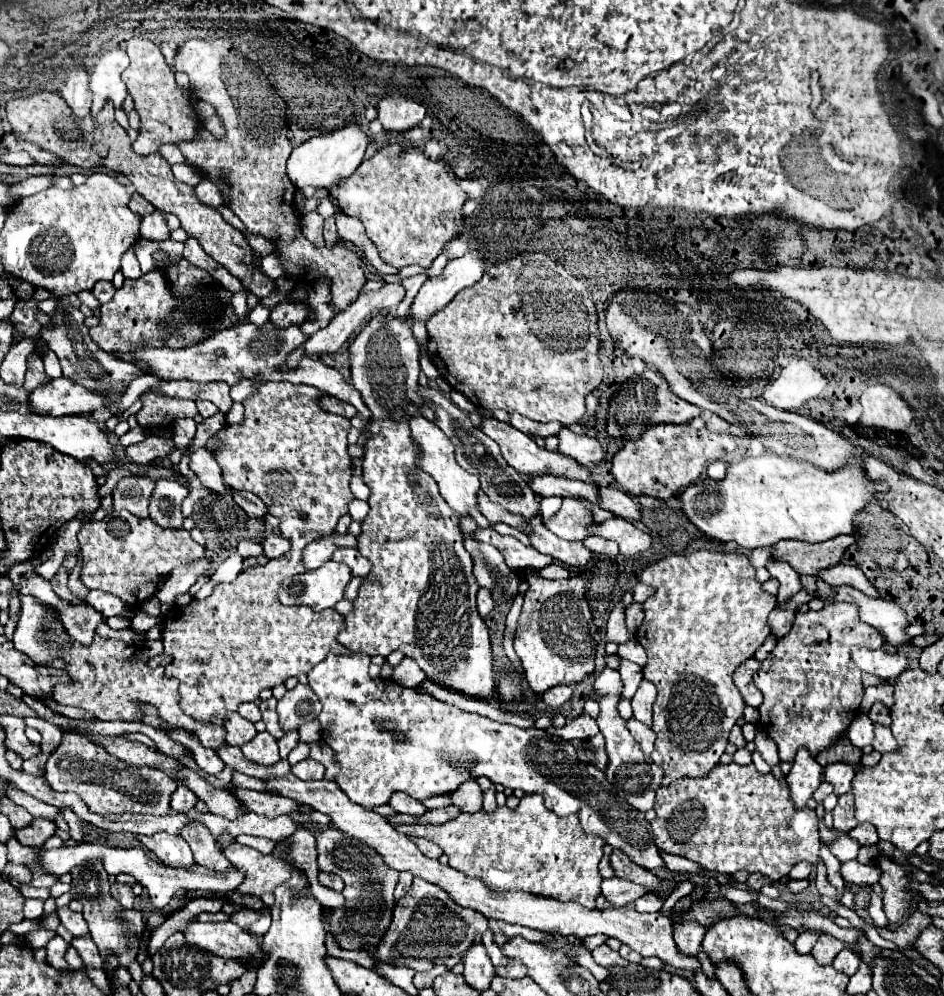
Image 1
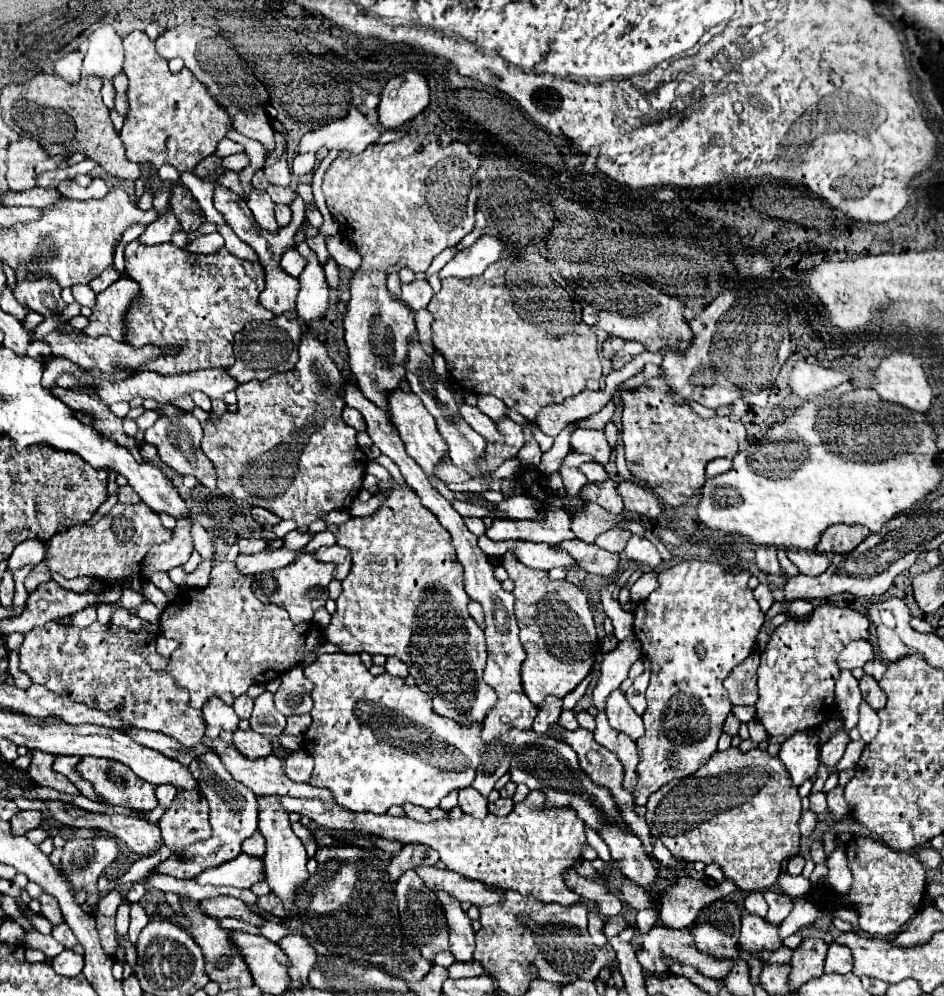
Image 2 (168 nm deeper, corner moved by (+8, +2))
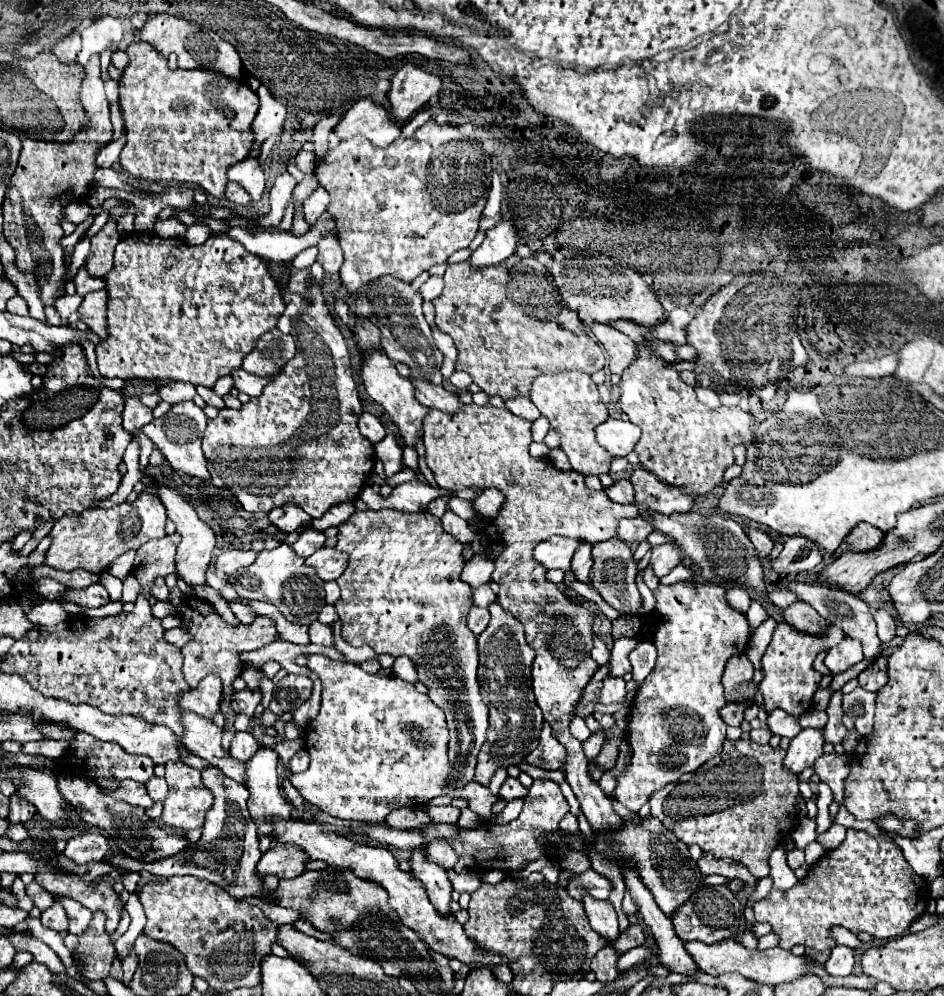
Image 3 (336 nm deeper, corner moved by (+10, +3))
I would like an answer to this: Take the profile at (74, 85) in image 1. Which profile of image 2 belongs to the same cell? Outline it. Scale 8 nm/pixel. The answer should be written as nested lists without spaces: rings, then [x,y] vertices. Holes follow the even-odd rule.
[[[72,51],[56,61],[56,73],[62,75],[62,79],[76,83],[80,79],[80,67],[82,67],[84,55],[80,51]]]

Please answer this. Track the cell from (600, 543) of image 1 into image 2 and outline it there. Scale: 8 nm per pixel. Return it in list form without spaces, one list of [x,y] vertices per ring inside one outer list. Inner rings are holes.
[[[614,527],[606,533],[602,533],[598,539],[596,539],[596,545],[602,547],[602,549],[608,549],[612,553],[622,553],[624,547],[626,547],[626,541],[632,533],[628,529],[620,529],[620,527]]]

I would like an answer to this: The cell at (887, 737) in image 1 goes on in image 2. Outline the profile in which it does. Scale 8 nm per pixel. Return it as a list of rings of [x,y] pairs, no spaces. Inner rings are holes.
[[[866,701],[860,703],[858,731],[860,731],[860,737],[862,737],[864,743],[870,743],[876,737],[876,733],[878,733],[878,715]]]

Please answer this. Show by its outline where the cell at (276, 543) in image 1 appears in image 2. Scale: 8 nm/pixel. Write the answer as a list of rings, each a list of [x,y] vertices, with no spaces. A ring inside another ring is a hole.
[[[292,531],[292,533],[288,533],[288,535],[284,537],[284,547],[292,549],[292,551],[300,551],[300,549],[304,549],[304,547],[308,545],[310,537],[312,537],[310,533],[298,533],[298,531]]]

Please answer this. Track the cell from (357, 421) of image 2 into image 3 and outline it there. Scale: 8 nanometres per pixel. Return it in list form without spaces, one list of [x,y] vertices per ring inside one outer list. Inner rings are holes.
[[[364,412],[364,416],[358,418],[358,428],[360,428],[362,436],[368,438],[372,444],[376,444],[378,440],[382,440],[382,438],[386,436],[386,432],[384,432],[380,420],[378,420],[376,416],[368,414],[368,412]]]

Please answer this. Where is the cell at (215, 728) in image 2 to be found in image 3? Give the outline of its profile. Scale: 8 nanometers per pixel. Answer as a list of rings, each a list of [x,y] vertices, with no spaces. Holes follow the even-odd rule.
[[[206,676],[198,688],[186,692],[186,696],[182,698],[182,708],[190,710],[202,718],[214,720],[216,712],[218,712],[218,702],[220,702],[220,694],[222,694],[222,686],[220,686],[220,678],[218,676]]]

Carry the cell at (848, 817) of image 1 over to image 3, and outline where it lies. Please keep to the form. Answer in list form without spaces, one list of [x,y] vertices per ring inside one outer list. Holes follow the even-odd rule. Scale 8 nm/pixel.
[[[824,754],[816,760],[814,772],[820,776],[822,782],[826,782],[832,788],[834,802],[842,804],[844,802],[844,780],[850,774],[848,758],[836,756],[836,754]]]

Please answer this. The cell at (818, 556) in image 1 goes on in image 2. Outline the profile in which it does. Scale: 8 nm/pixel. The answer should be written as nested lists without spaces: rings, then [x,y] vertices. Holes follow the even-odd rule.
[[[832,525],[822,535],[816,551],[818,553],[850,553],[866,537],[868,529],[864,525]]]

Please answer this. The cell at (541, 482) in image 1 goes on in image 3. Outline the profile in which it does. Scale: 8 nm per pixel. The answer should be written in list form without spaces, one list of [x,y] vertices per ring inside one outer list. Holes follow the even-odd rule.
[[[618,480],[610,488],[604,488],[604,492],[616,504],[634,504],[634,490],[630,480]]]

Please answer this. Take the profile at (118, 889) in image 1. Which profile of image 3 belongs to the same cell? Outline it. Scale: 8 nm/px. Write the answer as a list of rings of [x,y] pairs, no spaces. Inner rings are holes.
[[[96,912],[92,916],[88,932],[84,932],[74,952],[74,956],[84,962],[86,966],[84,976],[88,976],[90,980],[104,980],[110,972],[112,960],[116,958],[114,942],[110,940],[110,934],[106,932],[104,924],[106,924],[104,912]]]

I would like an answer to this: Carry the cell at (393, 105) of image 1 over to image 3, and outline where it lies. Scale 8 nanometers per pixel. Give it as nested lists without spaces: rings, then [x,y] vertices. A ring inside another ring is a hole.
[[[412,64],[402,66],[394,74],[390,86],[390,116],[396,122],[406,122],[440,92],[440,84],[440,78],[434,74]]]

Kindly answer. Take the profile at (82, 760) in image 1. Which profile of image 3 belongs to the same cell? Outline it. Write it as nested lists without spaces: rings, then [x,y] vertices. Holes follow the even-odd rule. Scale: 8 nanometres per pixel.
[[[120,780],[118,786],[120,786],[120,788],[110,790],[110,792],[106,792],[106,794],[112,796],[114,800],[124,800],[124,802],[128,802],[128,804],[132,804],[132,806],[150,808],[150,806],[154,804],[154,800],[148,796],[144,784],[134,782],[134,780]]]

